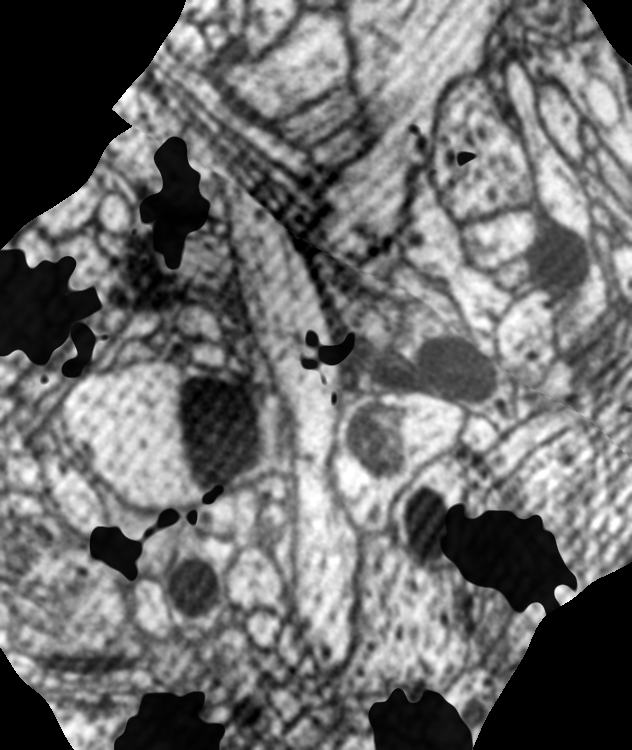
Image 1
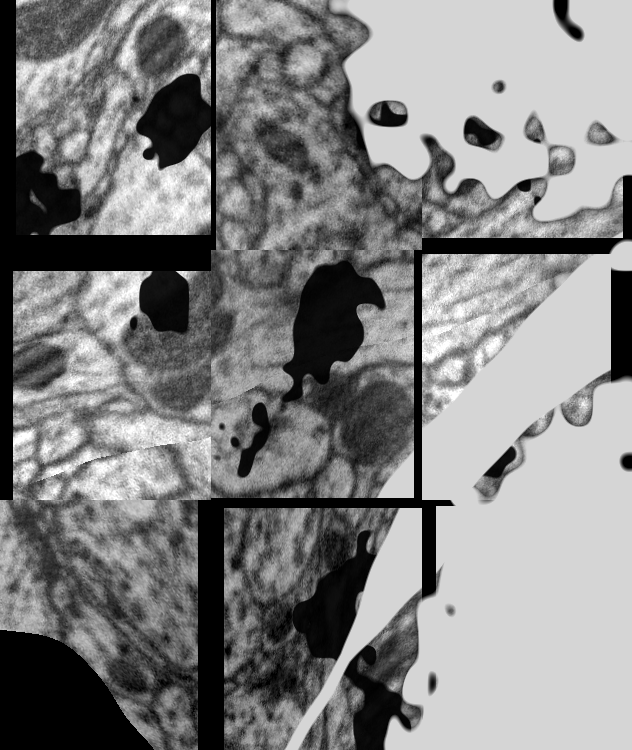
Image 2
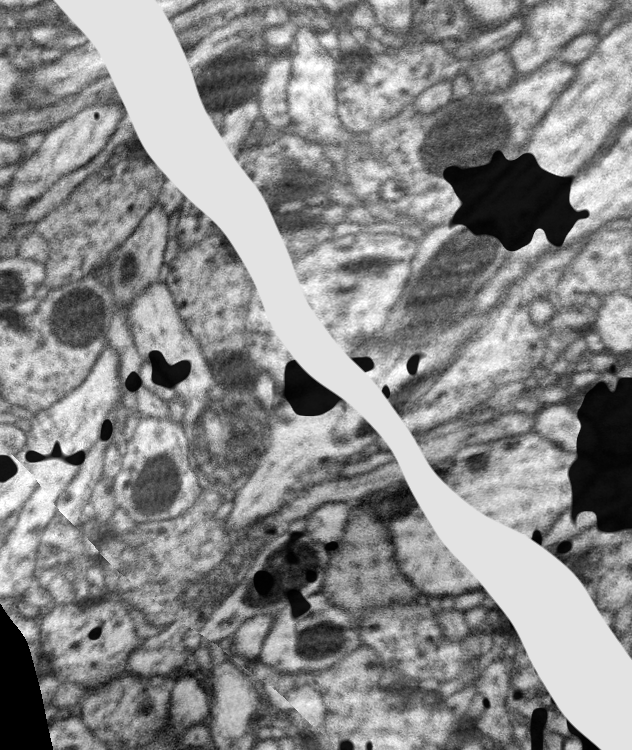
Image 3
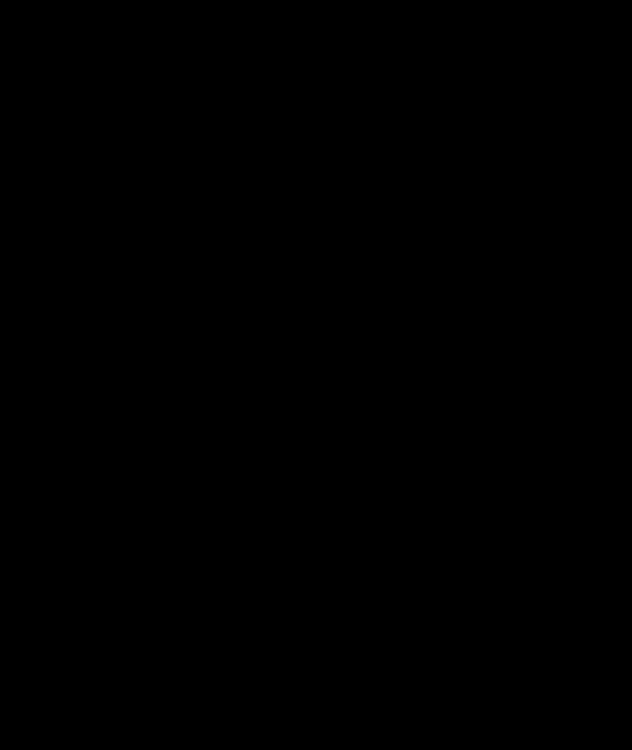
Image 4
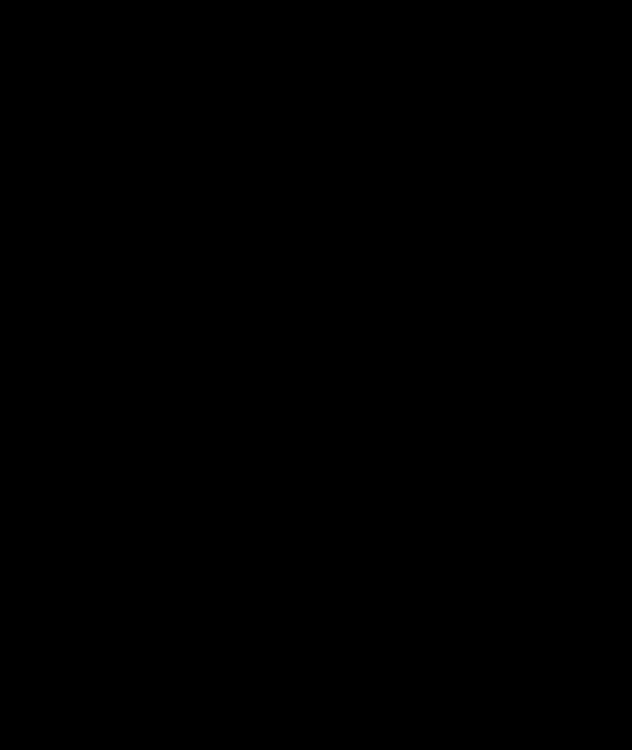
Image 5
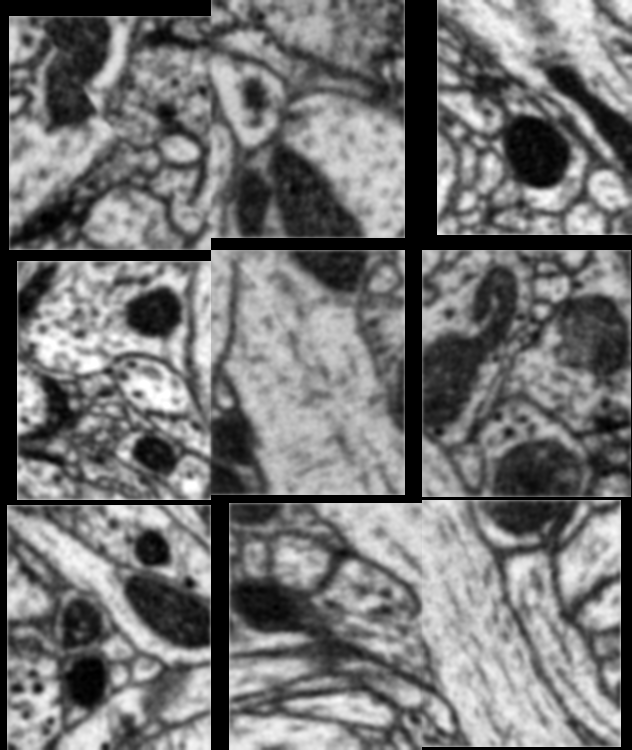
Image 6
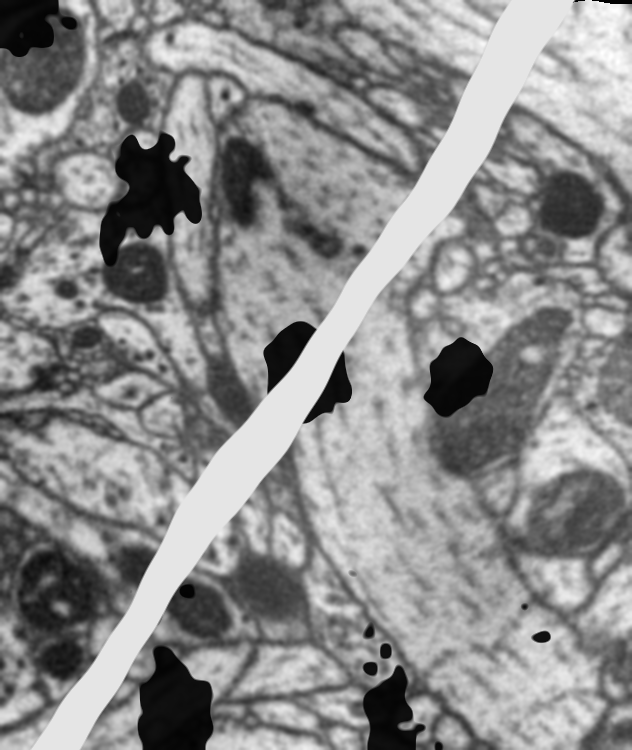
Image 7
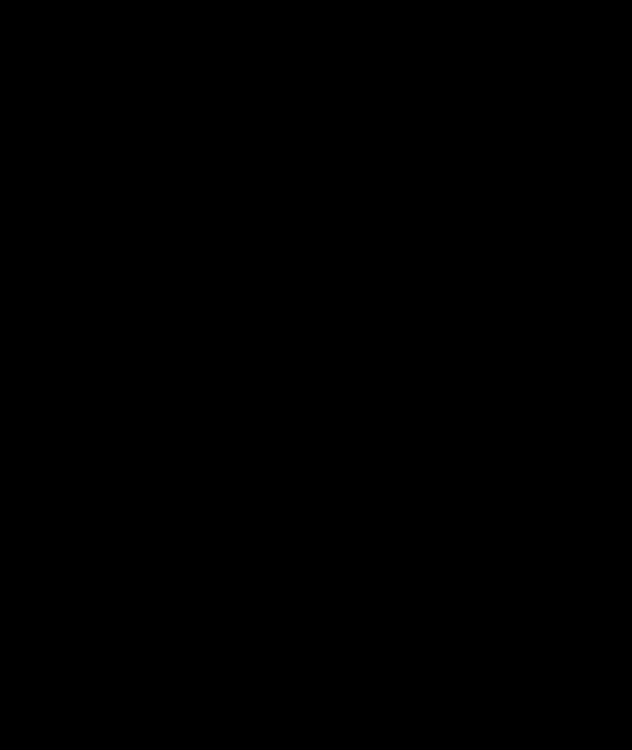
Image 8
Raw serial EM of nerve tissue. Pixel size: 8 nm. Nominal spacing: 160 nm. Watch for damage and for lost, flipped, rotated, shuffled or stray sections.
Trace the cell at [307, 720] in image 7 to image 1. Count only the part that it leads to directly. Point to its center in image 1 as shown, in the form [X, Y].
[561, 119]

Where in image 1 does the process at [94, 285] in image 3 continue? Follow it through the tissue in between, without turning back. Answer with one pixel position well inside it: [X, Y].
[540, 484]

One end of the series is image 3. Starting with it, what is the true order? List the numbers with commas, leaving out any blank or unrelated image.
3, 1, 2, 6, 7

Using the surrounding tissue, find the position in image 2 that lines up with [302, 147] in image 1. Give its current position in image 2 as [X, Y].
[439, 224]

